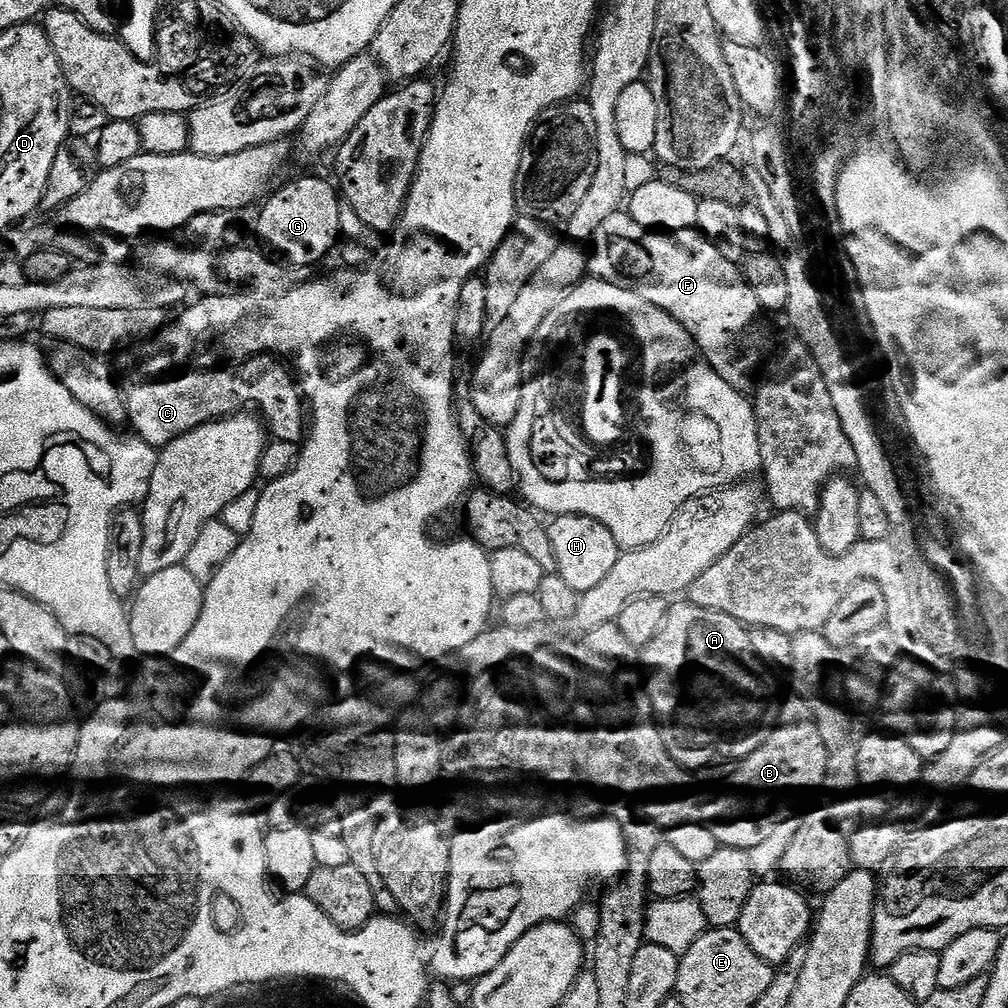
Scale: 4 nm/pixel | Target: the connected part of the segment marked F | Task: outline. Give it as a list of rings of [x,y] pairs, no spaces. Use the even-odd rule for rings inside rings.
[[[621,210],[596,225],[591,244],[591,275],[619,288],[629,288],[667,316],[673,316],[692,335],[700,355],[723,380],[743,385],[743,380],[759,366],[764,348],[756,325],[756,319],[762,316],[758,298],[745,282],[743,271],[722,258],[699,231],[684,228],[669,234],[649,230]]]

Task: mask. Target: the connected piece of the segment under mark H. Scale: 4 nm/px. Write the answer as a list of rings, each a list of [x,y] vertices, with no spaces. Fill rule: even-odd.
[[[566,514],[551,517],[547,525],[550,546],[554,546],[555,575],[560,576],[570,590],[577,594],[590,590],[598,586],[598,582],[602,582],[610,570],[614,570],[614,562],[618,562],[622,549],[614,534],[610,534],[602,522],[578,514]]]

